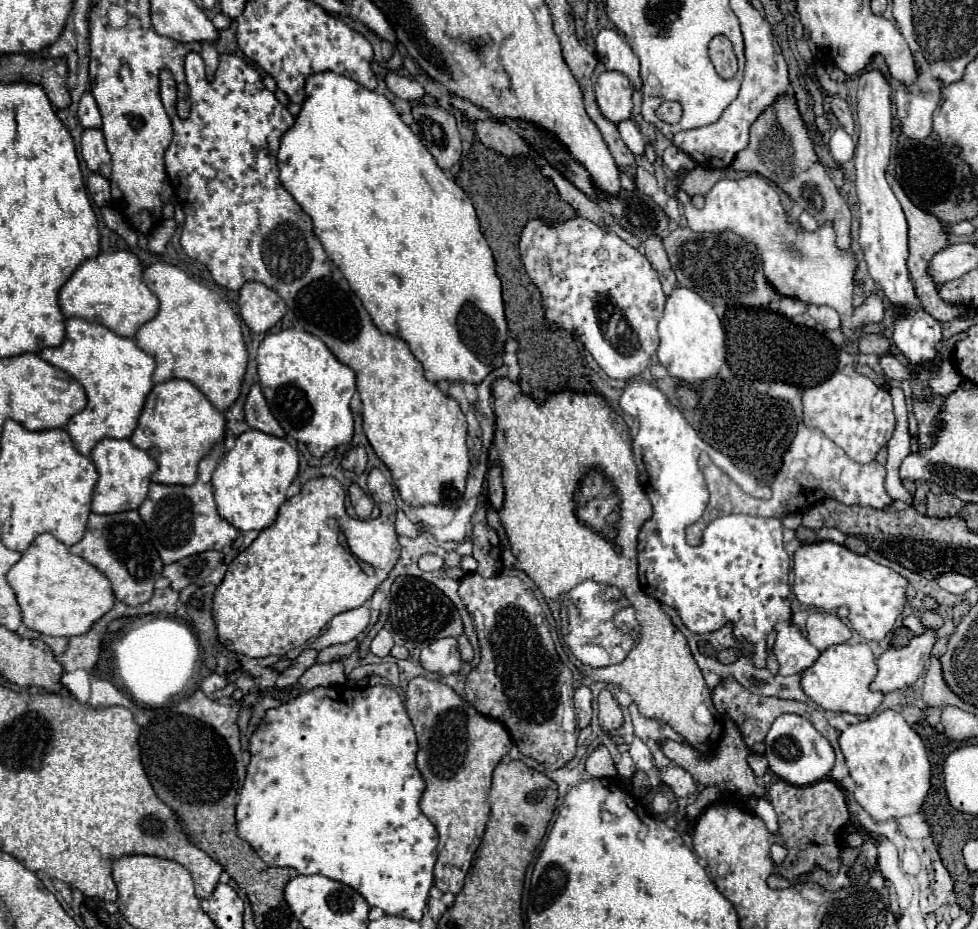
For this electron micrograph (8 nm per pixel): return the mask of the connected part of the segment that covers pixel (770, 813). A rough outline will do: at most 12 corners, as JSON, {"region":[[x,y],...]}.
{"region":[[756,798],[752,810],[766,822],[770,832],[778,830],[776,812],[768,798]]}

